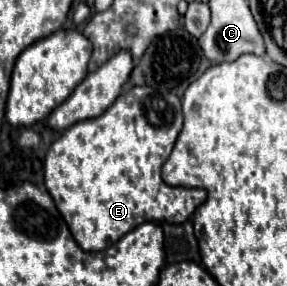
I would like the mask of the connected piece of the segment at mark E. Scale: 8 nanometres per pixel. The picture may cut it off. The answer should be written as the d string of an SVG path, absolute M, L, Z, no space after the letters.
M132 86L98 118L70 126L48 150L44 186L86 252L102 252L144 222L182 224L206 200L200 188L166 186L160 170L182 130L178 96L150 86Z

